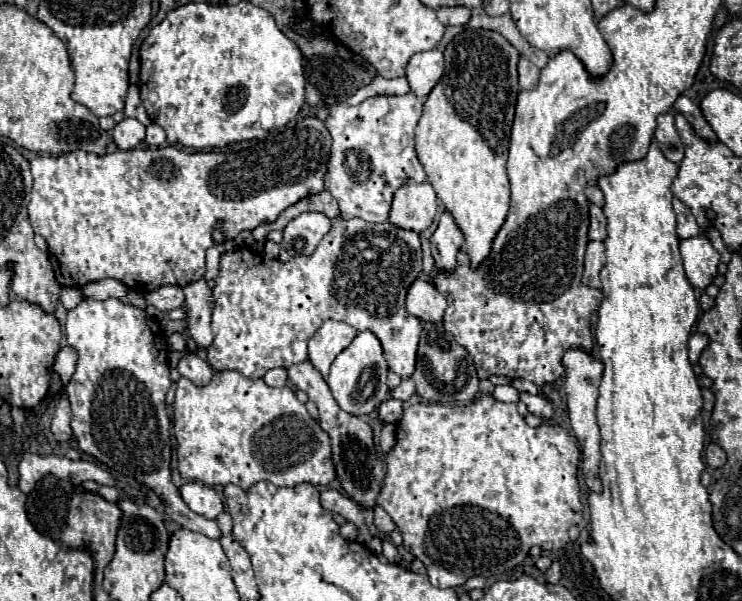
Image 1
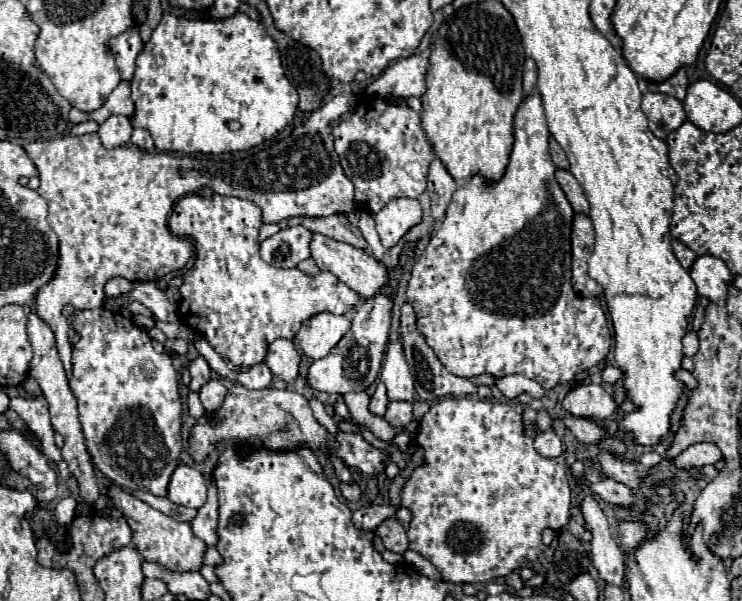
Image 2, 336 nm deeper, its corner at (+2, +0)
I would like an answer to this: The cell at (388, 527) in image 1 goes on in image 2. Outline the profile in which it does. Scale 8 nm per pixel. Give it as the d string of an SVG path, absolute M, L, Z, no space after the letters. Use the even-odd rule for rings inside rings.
M365 506L359 508L357 512L353 512L353 524L365 532L375 530L383 520L393 518L395 516L395 508L393 506Z

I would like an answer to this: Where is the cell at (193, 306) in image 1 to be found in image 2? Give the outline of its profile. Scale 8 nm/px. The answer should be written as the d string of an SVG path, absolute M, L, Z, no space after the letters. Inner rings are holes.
M197 356L193 362L189 362L189 372L191 372L189 388L195 392L199 392L199 388L211 378L211 368L203 356Z

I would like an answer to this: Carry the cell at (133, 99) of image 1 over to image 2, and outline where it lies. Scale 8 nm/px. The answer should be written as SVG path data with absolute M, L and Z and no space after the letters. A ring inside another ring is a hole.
M121 82L121 84L109 94L109 98L107 98L105 104L101 106L101 110L91 112L89 116L101 124L101 122L105 122L109 116L115 116L115 114L123 114L123 116L129 116L129 118L135 114L135 106L133 106L133 100L131 100L131 94L129 94L129 82Z

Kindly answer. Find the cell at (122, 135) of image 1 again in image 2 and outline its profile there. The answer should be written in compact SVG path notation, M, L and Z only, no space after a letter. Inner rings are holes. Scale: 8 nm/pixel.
M113 116L99 126L97 134L101 136L101 142L105 148L117 148L131 140L131 132L133 132L133 126L127 116Z

